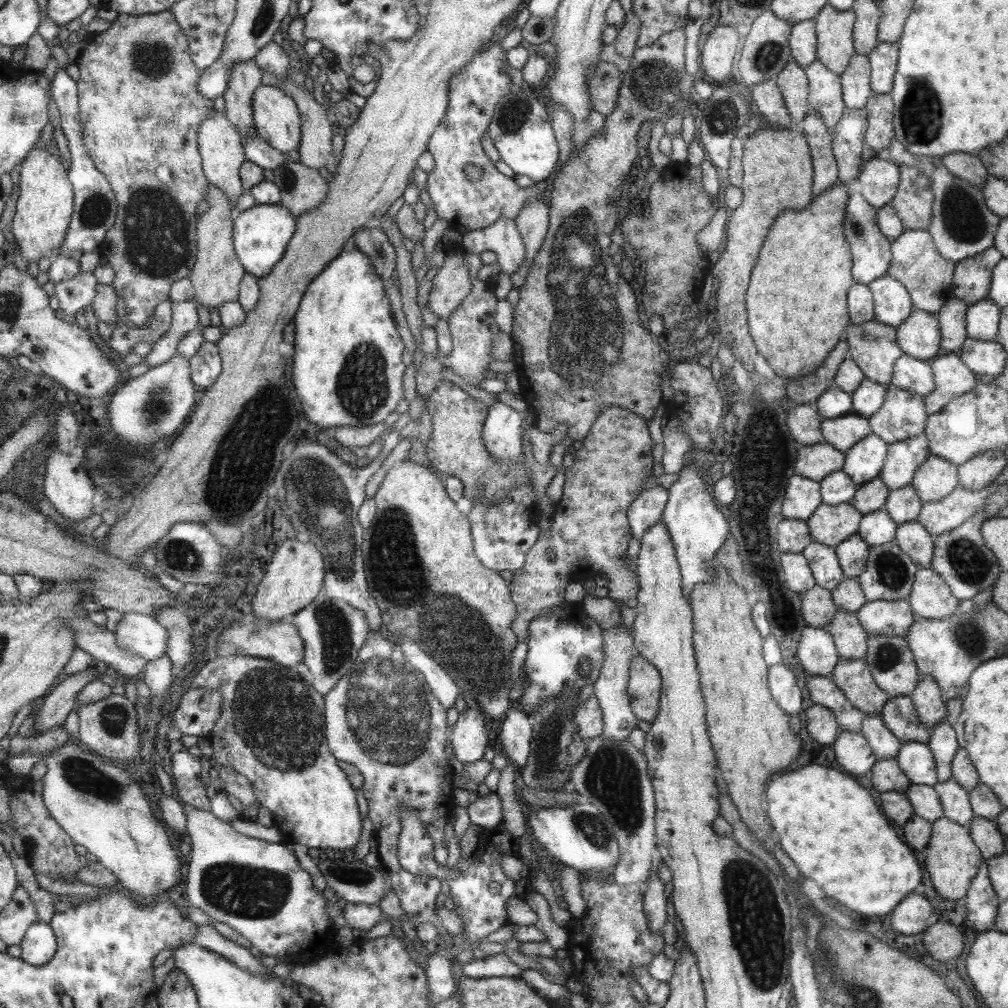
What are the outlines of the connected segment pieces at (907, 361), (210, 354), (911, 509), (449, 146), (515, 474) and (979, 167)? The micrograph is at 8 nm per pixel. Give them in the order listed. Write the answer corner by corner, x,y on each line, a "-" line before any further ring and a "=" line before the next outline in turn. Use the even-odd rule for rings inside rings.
902,355
893,366
893,380
890,384
925,397
936,388
932,367
922,359
916,360
911,356
=
204,341
200,350
189,358
192,369
191,379
197,388
207,389
221,376
222,359
220,359
216,345
216,342
=
912,484
899,490
890,492
885,509
889,511
890,518
898,525
905,522
916,521
921,514
921,496
=
496,39
454,76
449,94
449,110
429,140
428,150
435,163
428,174
428,191
438,214
437,218
444,218
449,224
448,229
459,231
468,228
470,232
477,232
500,221
502,217
515,220
525,204
532,199
546,199
546,194
542,192
546,190
548,181
534,182
530,187
522,188
513,177
500,173
482,149
482,137
489,129
497,105
502,98
510,95
506,55
-
468,164
481,168
480,179
470,181
467,178
464,168
=
444,381
433,390
432,394
426,396
425,404
431,414
433,426
426,446
431,467
444,476
452,476
462,481
466,499
478,499
478,492
480,492
480,502
484,504
500,503
504,497
508,497
510,490
514,490
523,482
529,482
528,478
526,478
526,468
524,466
514,466
514,464
506,466
502,462
496,462
490,456
484,440
485,419
487,416
487,408
484,403
476,401
453,382
=
956,152
942,157
944,165
948,167
958,178
965,179
974,187
983,190
989,180
985,163
978,158
977,154

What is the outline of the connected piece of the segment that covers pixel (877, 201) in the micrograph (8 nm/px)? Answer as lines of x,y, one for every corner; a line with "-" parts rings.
872,154
858,177
861,194
877,209
890,204
900,188
900,166
896,162
879,159

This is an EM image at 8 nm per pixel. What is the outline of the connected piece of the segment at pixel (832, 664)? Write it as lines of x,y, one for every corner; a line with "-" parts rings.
814,626
804,627
797,657
806,673
831,677
840,660
840,652
829,631

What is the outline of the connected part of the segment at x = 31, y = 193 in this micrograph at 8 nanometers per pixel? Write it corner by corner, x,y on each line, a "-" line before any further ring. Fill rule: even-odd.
38,144
23,162
21,170
21,195
14,217
13,233
22,252
35,267
42,258
54,259
65,244
76,211
76,189
72,182
70,167
53,145

